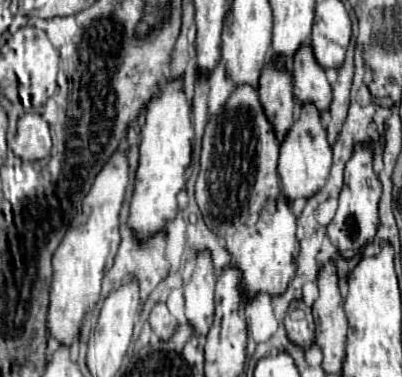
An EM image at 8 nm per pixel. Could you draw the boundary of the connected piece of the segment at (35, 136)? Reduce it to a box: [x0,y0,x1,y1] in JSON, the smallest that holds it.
[17,113,51,159]

